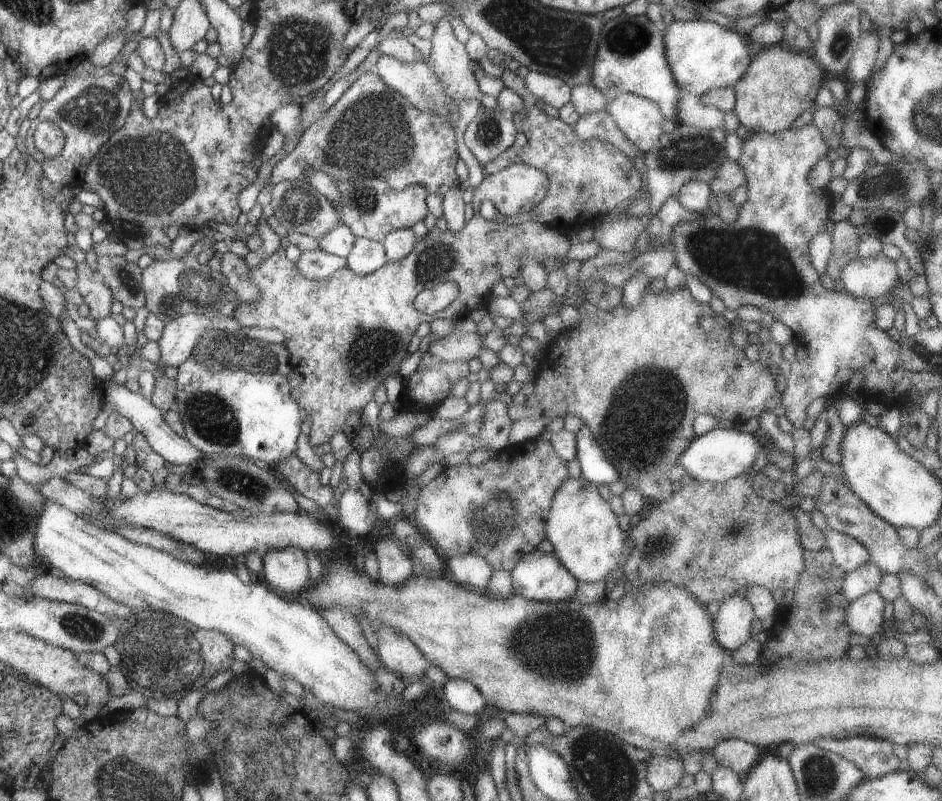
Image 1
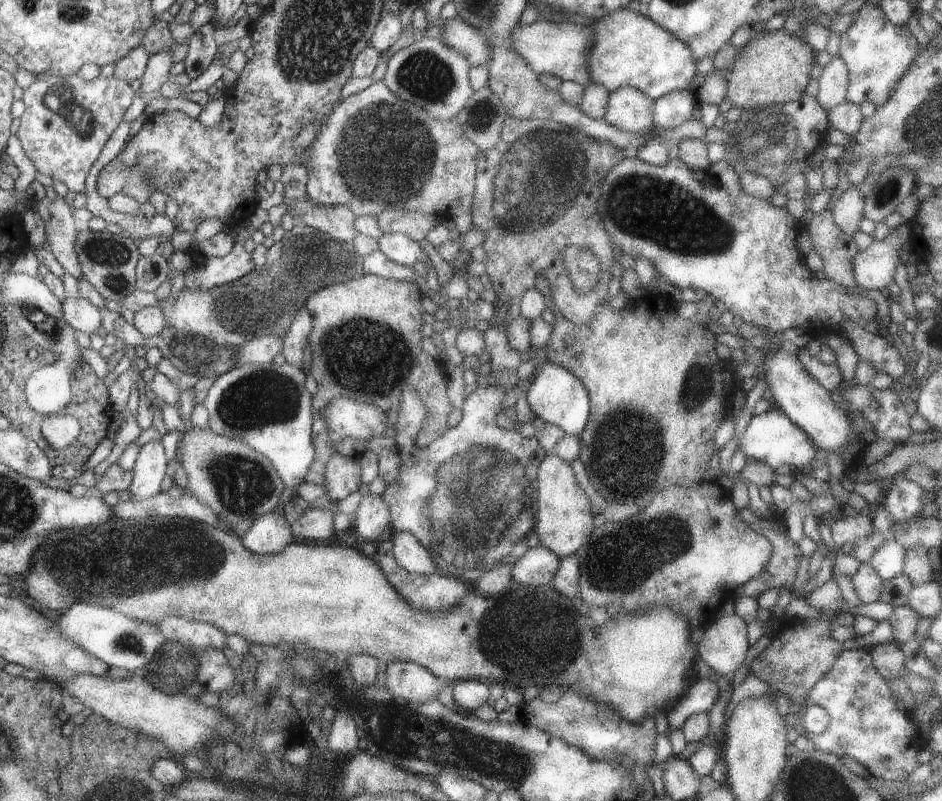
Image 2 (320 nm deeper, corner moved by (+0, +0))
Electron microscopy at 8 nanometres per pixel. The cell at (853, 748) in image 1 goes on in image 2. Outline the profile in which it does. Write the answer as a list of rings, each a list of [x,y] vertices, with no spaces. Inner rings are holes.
[[[844,648],[832,669],[812,688],[804,707],[819,706],[828,714],[826,730],[813,734],[802,725],[800,735],[805,735],[816,751],[838,758],[850,756],[873,777],[884,782],[902,782],[920,765],[916,754],[925,740],[917,733],[910,716],[898,710],[886,682],[874,668],[868,650]]]

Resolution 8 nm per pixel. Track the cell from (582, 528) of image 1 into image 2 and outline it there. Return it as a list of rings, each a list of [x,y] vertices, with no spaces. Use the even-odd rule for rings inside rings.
[[[548,453],[538,469],[540,474],[536,478],[537,482],[540,482],[540,500],[536,534],[540,537],[541,546],[554,551],[563,560],[576,555],[590,540],[590,534],[595,532],[590,502],[582,488],[578,486],[570,462]]]

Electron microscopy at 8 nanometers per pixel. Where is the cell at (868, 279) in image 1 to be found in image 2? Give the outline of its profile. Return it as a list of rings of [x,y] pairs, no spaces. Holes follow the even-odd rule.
[[[895,229],[884,240],[874,241],[866,250],[859,250],[853,259],[853,272],[864,290],[886,292],[899,265],[900,246],[907,241],[907,231]]]

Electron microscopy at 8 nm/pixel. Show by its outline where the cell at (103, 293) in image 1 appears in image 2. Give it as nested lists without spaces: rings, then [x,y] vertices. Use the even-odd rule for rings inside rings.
[[[59,195],[52,200],[50,218],[45,222],[46,247],[64,268],[65,273],[81,280],[84,278],[78,252],[76,252],[76,238],[80,232],[80,223],[75,219],[73,208]]]

